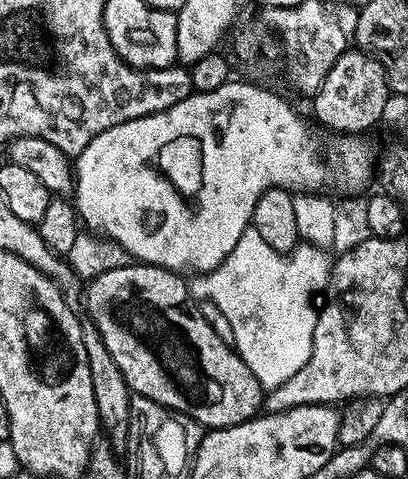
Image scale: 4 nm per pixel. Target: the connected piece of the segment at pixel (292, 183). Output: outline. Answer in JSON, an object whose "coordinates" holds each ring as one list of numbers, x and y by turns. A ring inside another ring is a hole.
{"coordinates":[[230,80,219,88,215,88,215,92,188,94,170,110,155,112,135,120,127,120,123,124,115,124,99,132,99,136,95,136,95,140,91,140,91,144,87,144,87,148,83,148,83,152,75,158,75,209,78,219,84,225,86,222,89,225,86,227,90,231,100,231,105,238,117,242,124,248,128,257,138,263,147,266,162,266,165,270,174,272,190,270,190,275,196,276,206,270,214,270,229,255,231,248,239,244,239,236,243,236,243,232,250,229,259,196,263,196,263,192,267,192,272,186,279,186,290,192,329,192,329,189,333,189,342,190,345,194,353,194,356,190,363,189,369,181,374,181,375,150,373,154,372,148,369,147,368,137,334,133,325,142,325,155,321,155,320,140,313,138,312,128,297,115,296,108,287,99,280,98,273,90,264,90,263,87,256,86,256,84,261,85,256,81,245,81,249,82]]}

